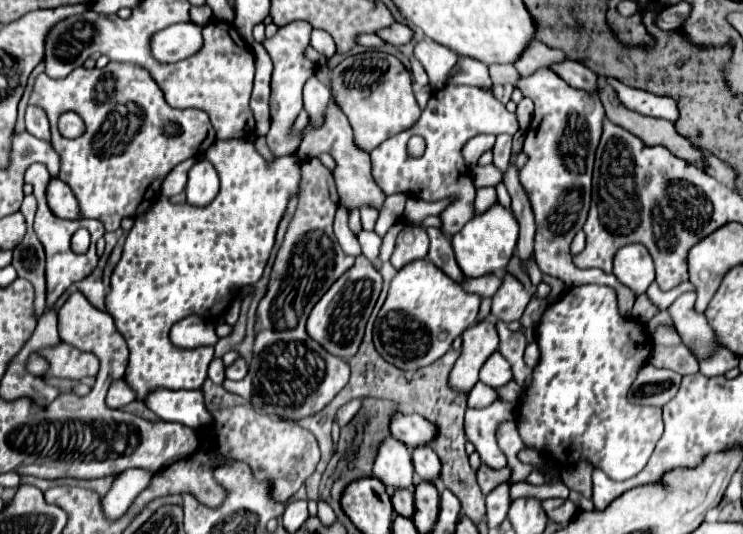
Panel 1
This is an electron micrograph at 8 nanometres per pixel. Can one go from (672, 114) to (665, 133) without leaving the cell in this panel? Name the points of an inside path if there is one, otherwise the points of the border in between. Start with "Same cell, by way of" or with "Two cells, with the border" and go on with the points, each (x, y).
Two cells, with the border (603, 82), (614, 87), (617, 97), (627, 109), (639, 112), (644, 116), (666, 119), (674, 123)

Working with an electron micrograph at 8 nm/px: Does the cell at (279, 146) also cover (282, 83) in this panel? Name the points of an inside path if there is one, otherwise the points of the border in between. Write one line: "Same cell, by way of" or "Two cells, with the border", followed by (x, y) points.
Same cell, by way of (284, 115)

